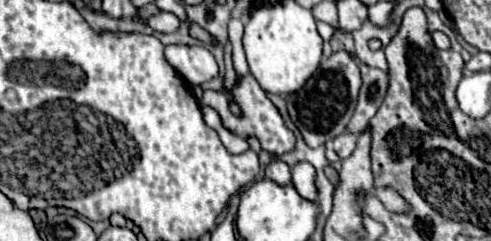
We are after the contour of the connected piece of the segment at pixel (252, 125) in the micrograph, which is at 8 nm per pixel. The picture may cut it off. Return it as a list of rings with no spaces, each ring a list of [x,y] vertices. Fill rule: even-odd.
[[[245,74],[245,76],[237,78],[231,90],[223,88],[223,90],[207,90],[207,92],[203,92],[203,102],[207,106],[211,106],[213,110],[217,110],[217,114],[221,116],[223,126],[229,132],[233,132],[233,134],[237,134],[237,136],[241,136],[245,140],[249,136],[257,138],[261,142],[261,148],[267,154],[281,156],[285,152],[295,150],[295,134],[285,126],[283,116],[279,114],[277,106],[267,98],[267,94],[261,90],[261,86],[257,84],[257,80],[251,74]],[[231,102],[235,102],[241,108],[241,116],[237,116],[237,114],[231,112],[231,108],[229,108]]]

